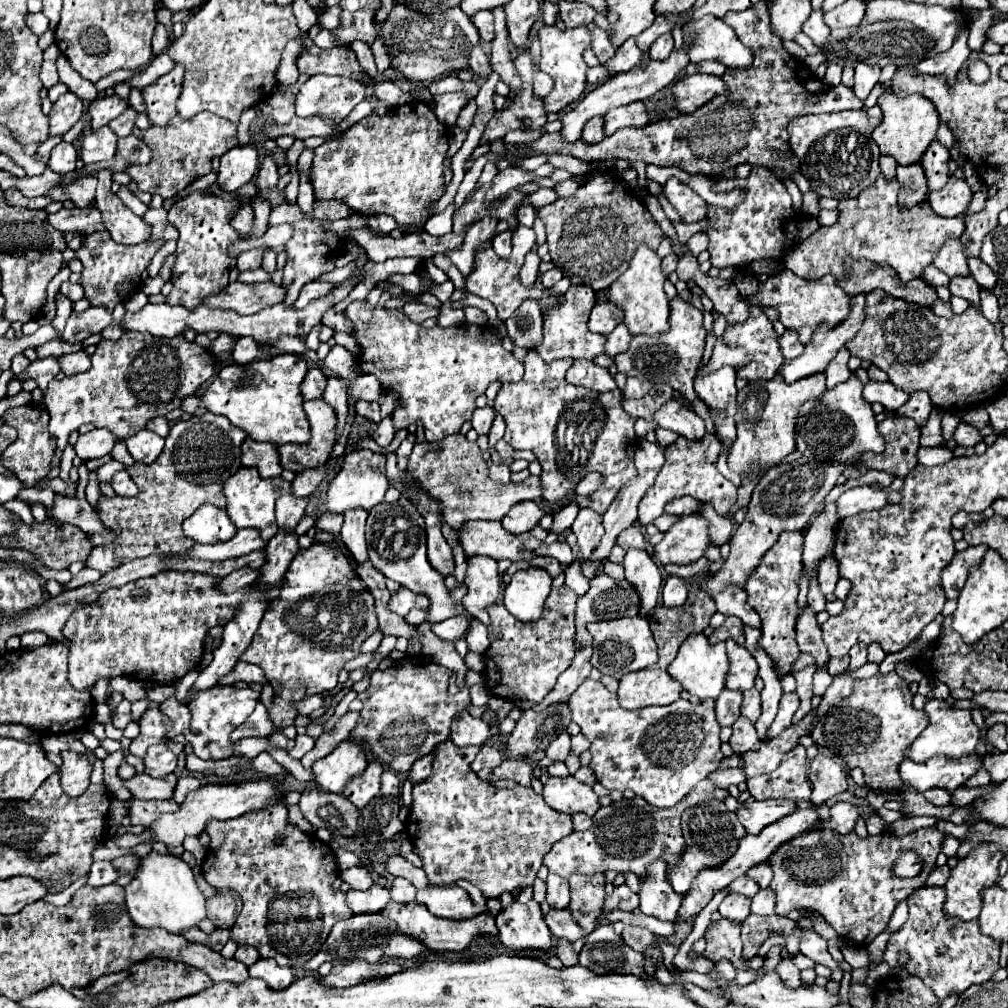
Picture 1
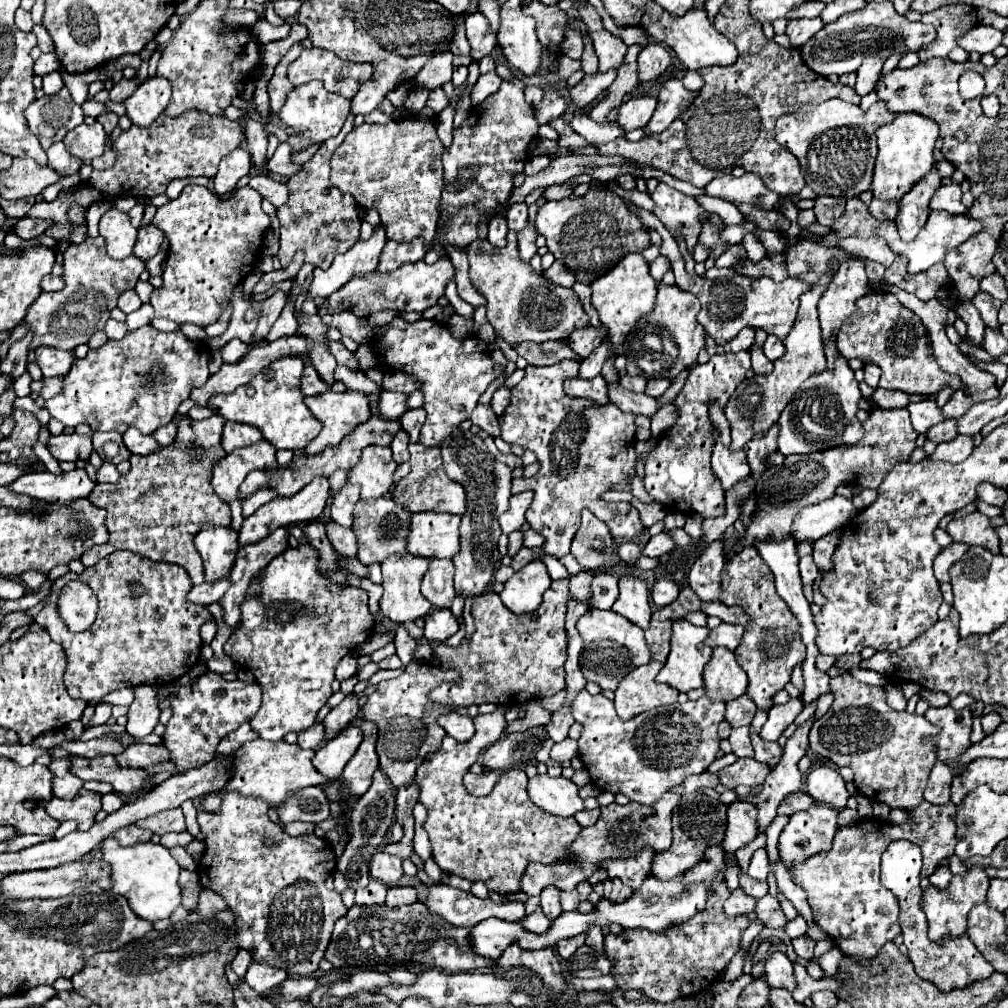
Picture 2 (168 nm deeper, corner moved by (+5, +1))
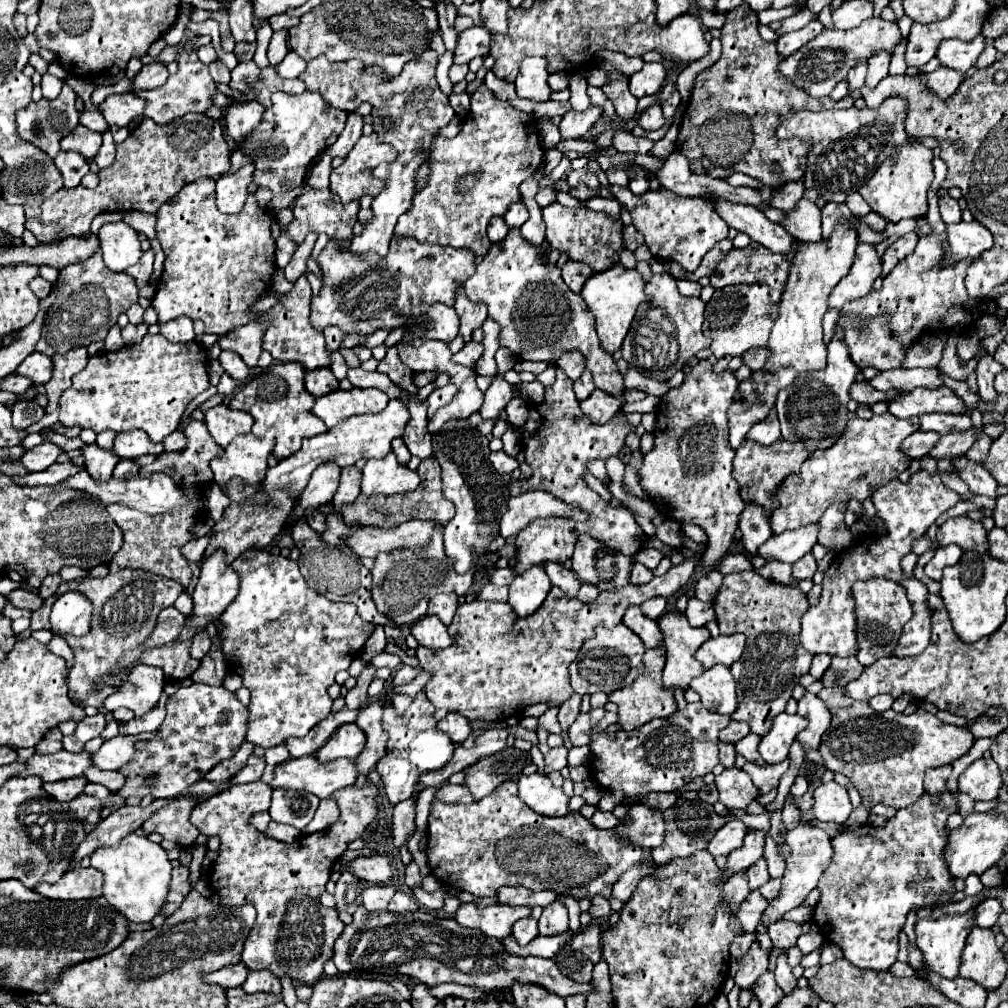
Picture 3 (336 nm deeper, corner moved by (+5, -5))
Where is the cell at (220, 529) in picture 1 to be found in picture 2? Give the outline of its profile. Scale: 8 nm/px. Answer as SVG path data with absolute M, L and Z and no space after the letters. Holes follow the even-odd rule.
M204 525L194 537L194 545L204 559L206 581L228 577L238 551L238 533L232 527Z

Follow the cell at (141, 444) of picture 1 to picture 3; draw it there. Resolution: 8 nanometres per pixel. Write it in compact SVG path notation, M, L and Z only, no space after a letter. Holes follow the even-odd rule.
M132 429L132 431L126 431L126 433L116 433L114 451L122 459L136 459L136 457L146 455L146 453L160 455L164 451L164 445L152 443L148 439L148 435L144 435L144 431Z

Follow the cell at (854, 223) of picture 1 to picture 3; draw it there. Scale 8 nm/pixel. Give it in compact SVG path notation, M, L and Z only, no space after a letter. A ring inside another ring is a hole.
M960 221L960 223L948 225L946 241L950 243L950 249L944 253L944 259L942 259L942 263L946 265L968 257L974 259L994 245L990 231L978 221L972 221L972 223Z

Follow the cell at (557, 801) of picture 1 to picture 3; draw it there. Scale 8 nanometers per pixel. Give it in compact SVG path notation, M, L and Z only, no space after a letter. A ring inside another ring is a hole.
M522 775L518 779L518 795L520 799L536 813L548 817L562 817L568 815L568 797L560 787L554 787L552 781L542 775Z

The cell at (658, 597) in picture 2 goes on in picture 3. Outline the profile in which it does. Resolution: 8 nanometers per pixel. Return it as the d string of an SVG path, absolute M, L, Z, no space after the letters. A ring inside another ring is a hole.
M652 597L652 599L648 599L646 603L642 603L640 609L642 609L642 613L644 613L646 617L658 621L658 619L662 617L664 609L666 609L666 603L668 603L668 601L666 601L664 597Z

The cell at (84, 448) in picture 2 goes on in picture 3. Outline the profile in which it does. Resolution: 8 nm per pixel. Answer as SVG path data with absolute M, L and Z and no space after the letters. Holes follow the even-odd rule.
M44 441L28 451L24 451L24 455L20 457L20 463L28 469L28 471L44 471L48 469L52 463L56 463L58 455L62 453L60 447L56 447L50 441Z

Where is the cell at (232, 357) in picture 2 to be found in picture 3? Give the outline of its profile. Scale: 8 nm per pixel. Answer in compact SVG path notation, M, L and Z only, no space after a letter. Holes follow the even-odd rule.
M222 351L220 353L220 363L224 367L224 371L236 379L236 381L246 381L246 377L250 375L250 369L248 365L242 361L242 357L238 353L232 353L232 351Z

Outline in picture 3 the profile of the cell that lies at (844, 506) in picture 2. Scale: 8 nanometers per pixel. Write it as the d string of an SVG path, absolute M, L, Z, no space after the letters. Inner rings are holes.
M810 523L792 531L784 531L780 535L772 535L764 547L760 547L760 557L772 561L794 563L802 555L806 555L818 541L818 523Z

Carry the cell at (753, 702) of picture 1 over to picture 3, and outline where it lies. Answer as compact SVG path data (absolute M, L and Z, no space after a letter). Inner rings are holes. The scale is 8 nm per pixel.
M730 721L730 725L726 727L726 729L722 729L720 731L720 741L724 741L724 743L738 743L740 739L744 739L744 735L748 735L750 733L750 727L748 727L748 723L742 723L742 721Z

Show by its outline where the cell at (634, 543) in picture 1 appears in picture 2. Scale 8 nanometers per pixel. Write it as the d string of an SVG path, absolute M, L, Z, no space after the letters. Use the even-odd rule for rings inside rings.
M622 541L622 543L618 545L618 555L620 555L624 561L634 563L634 561L640 557L640 547L638 547L636 543L632 543L632 541Z

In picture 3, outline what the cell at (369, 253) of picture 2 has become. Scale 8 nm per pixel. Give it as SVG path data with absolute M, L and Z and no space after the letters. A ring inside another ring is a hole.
M426 49L420 57L412 59L404 65L404 71L398 77L388 79L380 67L372 67L372 73L364 67L364 63L358 63L358 59L350 61L328 61L324 55L312 59L306 69L300 73L298 79L306 83L308 91L318 91L324 101L330 105L342 109L342 111L354 111L362 103L372 105L372 117L374 117L374 133L378 135L380 143L388 143L398 151L396 161L382 163L372 169L372 175L376 179L382 179L384 191L380 191L372 201L372 221L364 225L362 235L352 239L350 251L366 255L370 251L384 255L388 253L388 243L394 235L396 219L412 207L414 187L416 187L416 171L418 167L428 159L432 149L432 139L438 137L438 129L446 127L452 117L454 109L450 107L448 95L444 95L436 81L436 63L438 55L432 49ZM390 117L392 125L382 125L382 119Z

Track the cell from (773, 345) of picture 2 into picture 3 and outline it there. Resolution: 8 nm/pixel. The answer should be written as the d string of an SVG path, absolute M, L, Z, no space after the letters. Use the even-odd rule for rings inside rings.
M758 347L758 349L752 349L752 351L744 353L744 355L742 355L742 361L744 361L744 365L748 365L752 371L756 371L756 369L762 369L762 367L764 367L764 363L766 363L768 357L770 357L768 349Z

